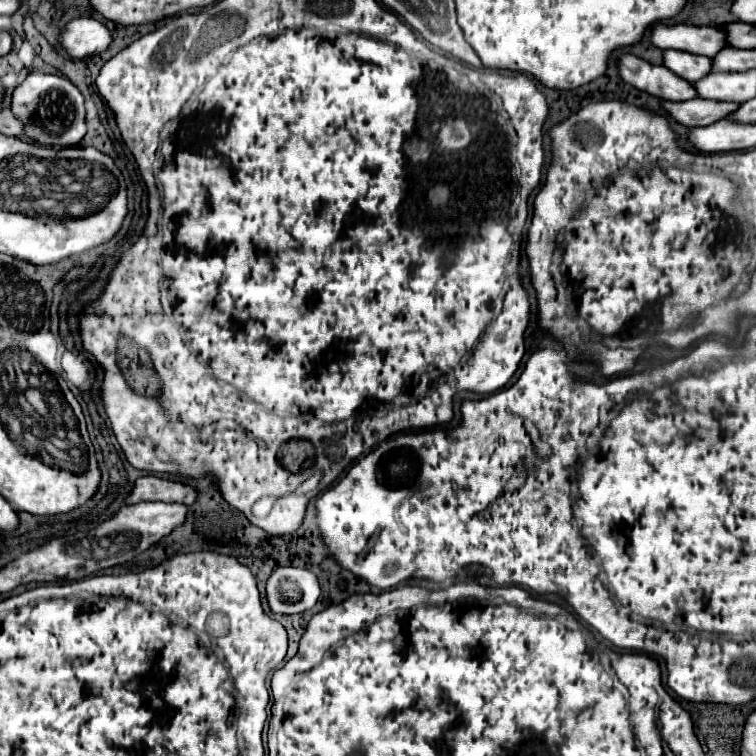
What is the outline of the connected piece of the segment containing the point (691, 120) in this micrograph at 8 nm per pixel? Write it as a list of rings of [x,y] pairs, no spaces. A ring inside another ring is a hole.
[[[693,98],[693,100],[685,100],[685,102],[661,100],[661,106],[673,120],[677,120],[683,126],[707,126],[707,124],[723,120],[739,104],[733,104],[733,102],[705,102],[705,100],[697,102],[697,98]]]

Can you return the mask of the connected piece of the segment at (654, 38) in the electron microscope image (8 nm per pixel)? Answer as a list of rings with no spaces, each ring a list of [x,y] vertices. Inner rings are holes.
[[[655,24],[651,30],[651,44],[659,50],[673,48],[699,56],[711,56],[725,48],[725,32],[715,26]]]

